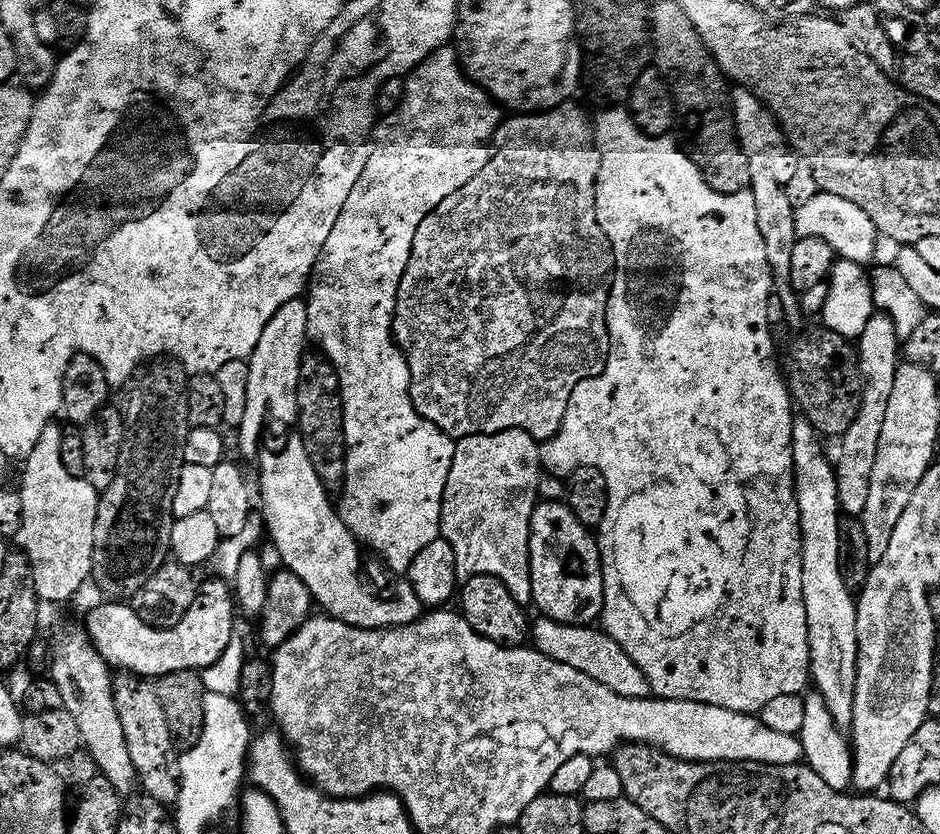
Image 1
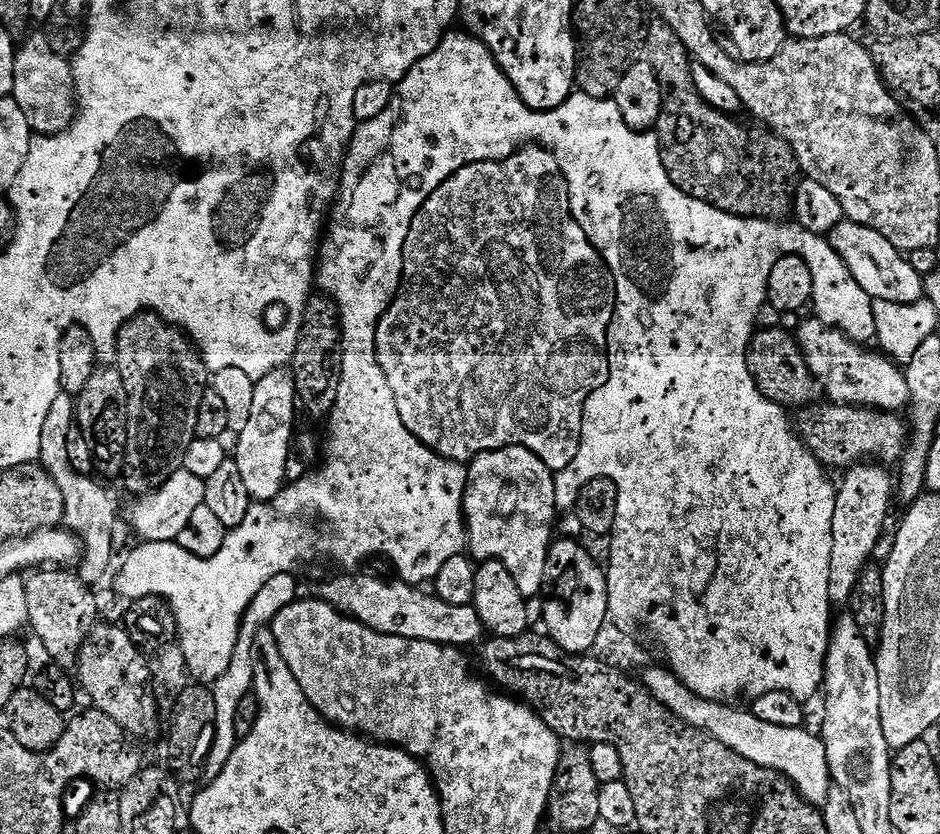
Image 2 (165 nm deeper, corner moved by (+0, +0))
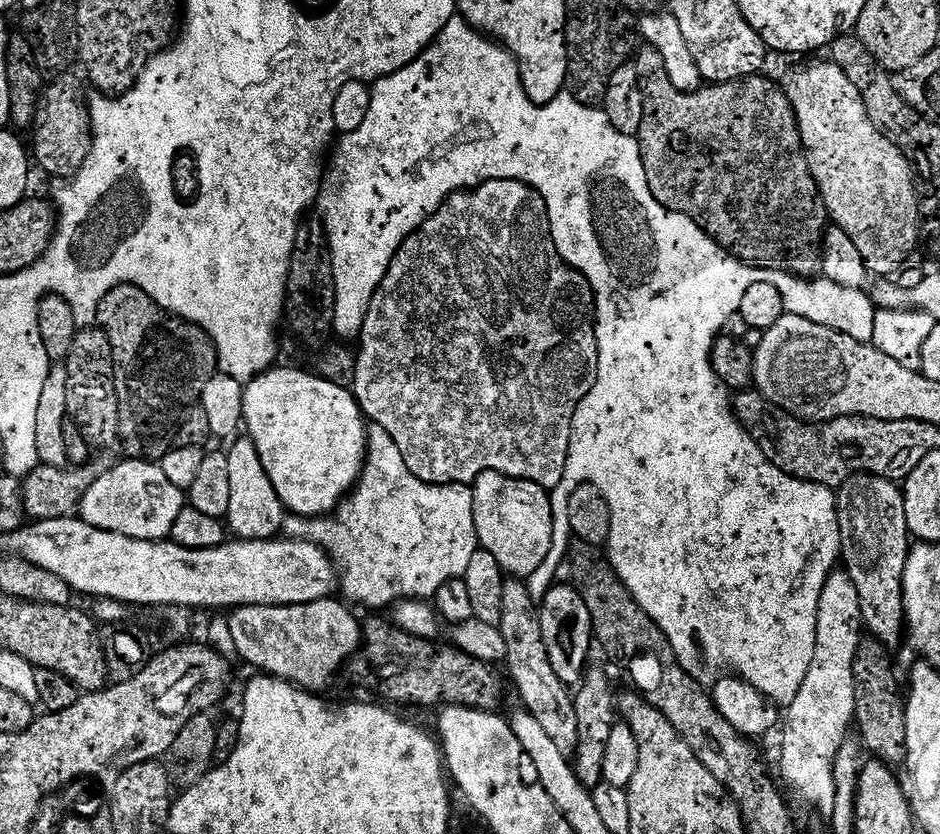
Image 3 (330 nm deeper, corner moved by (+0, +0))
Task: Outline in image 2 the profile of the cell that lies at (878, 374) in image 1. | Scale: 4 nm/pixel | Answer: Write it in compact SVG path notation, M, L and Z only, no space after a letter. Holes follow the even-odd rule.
M870 462L857 464L853 468L845 471L845 476L837 487L833 529L831 530L831 552L830 552L830 598L834 604L839 602L847 603L851 601L854 586L857 585L858 578L861 576L861 570L869 565L868 558L873 554L884 530L890 502L894 500L894 480L887 473L889 472L883 465L877 465Z

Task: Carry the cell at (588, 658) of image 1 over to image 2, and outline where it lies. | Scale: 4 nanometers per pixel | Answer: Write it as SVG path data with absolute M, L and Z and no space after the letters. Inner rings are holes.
M667 666L645 668L642 672L642 683L644 689L655 700L662 702L662 706L666 706L666 710L670 710L673 716L678 717L682 722L686 722L690 728L702 730L706 734L710 734L710 738L718 738L718 742L722 742L722 746L730 746L730 750L734 750L734 754L742 754L742 758L746 758L750 763L769 768L785 776L800 791L800 797L807 800L809 804L822 806L828 800L829 790L832 787L832 776L829 774L826 746L817 733L815 736L814 733L807 732L807 727L804 726L791 729L787 726L774 726L773 723L762 722L761 719L755 717L751 710L744 706L710 702L706 698L694 694L694 690L687 688L672 673L672 669Z

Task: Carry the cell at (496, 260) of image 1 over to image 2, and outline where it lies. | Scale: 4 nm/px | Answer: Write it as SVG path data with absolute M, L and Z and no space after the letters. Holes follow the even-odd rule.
M525 146L504 160L487 160L458 170L447 182L438 186L434 194L430 194L412 220L404 247L404 276L400 280L400 288L392 305L376 324L376 357L382 366L382 374L386 374L386 382L390 382L390 390L394 390L394 402L398 402L398 414L402 414L406 430L410 430L418 442L447 460L470 462L483 452L522 446L542 458L544 465L555 473L566 470L566 466L578 458L584 403L594 390L598 390L598 386L606 382L608 360L602 360L596 370L592 366L584 366L584 352L590 348L590 344L586 336L580 336L582 320L578 316L566 316L558 308L556 290L550 290L550 280L540 268L538 252L530 250L530 236L586 236L586 230L578 226L570 210L566 178L554 154L543 146Z

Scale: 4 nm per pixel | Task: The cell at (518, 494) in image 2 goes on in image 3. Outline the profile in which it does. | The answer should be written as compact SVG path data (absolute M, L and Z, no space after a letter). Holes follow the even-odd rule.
M483 472L474 481L474 499L477 529L485 537L492 536L495 551L502 554L503 567L509 568L513 577L527 578L542 566L554 538L553 497L545 485L506 472Z

